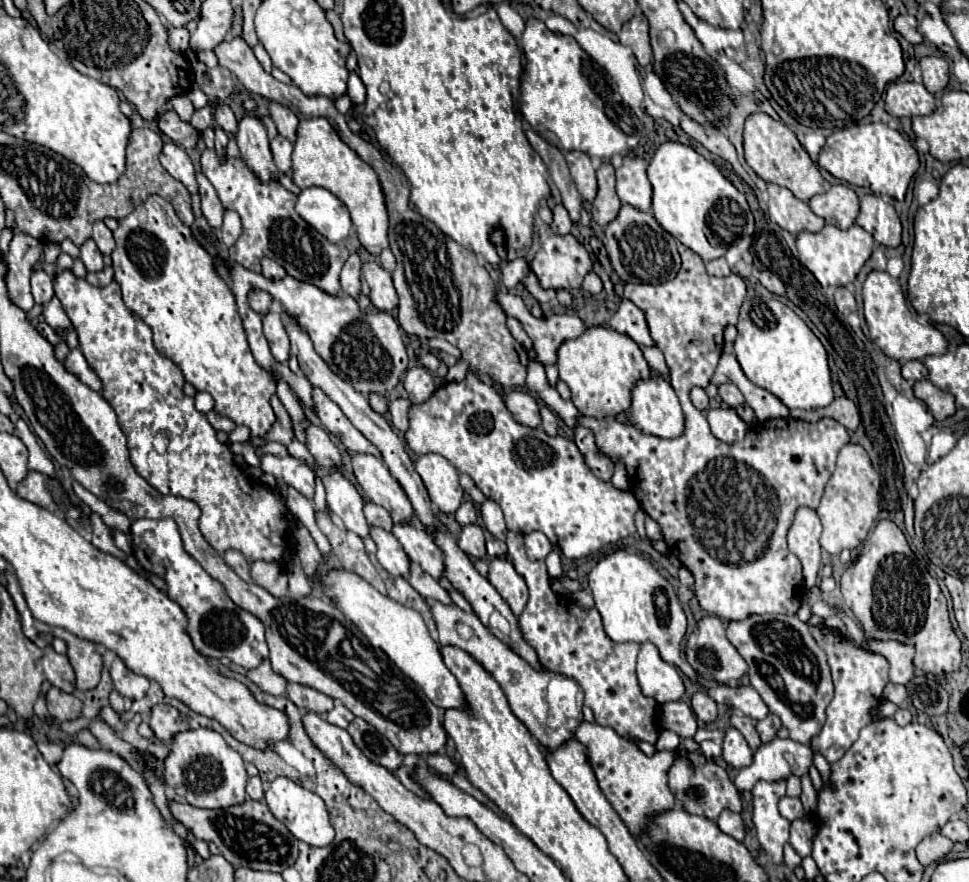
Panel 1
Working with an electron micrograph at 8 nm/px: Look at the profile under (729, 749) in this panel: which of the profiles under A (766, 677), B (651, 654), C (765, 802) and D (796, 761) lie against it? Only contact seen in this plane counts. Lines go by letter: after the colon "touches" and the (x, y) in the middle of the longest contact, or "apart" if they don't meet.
A: apart
B: apart
C: apart
D: touches (746, 765)

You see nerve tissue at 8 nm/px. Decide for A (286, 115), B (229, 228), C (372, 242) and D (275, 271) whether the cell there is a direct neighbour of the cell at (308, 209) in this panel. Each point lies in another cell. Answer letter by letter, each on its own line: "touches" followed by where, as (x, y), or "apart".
A: apart
B: apart
C: touches (337, 199)
D: apart

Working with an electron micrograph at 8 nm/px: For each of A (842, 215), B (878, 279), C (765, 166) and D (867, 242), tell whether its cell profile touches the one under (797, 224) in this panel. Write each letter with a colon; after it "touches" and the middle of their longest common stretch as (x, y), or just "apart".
A: touches (815, 213)
B: apart
C: touches (789, 191)
D: touches (811, 231)

